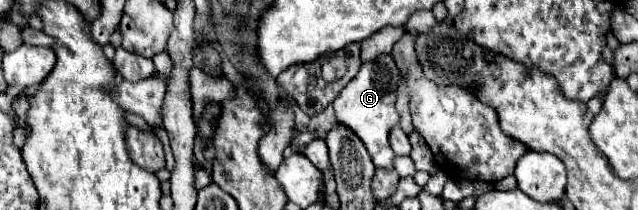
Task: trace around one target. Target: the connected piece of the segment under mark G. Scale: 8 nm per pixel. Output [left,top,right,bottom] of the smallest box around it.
[333,53,401,169]

